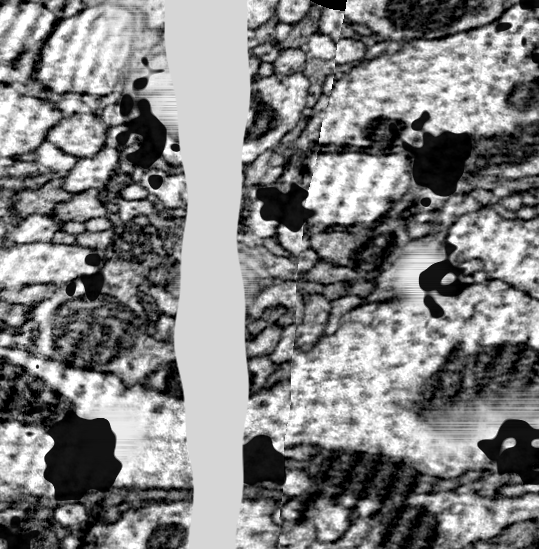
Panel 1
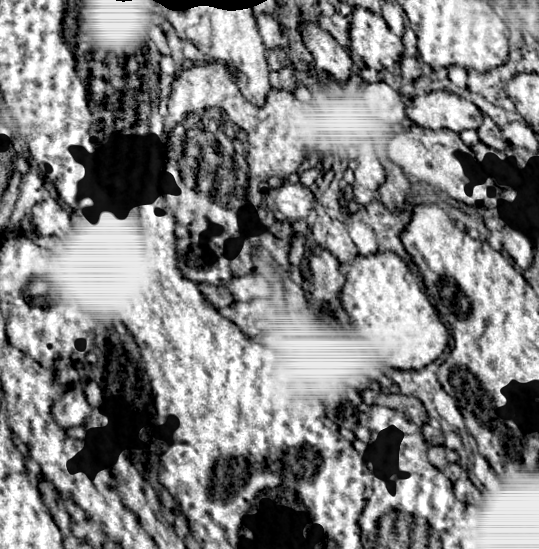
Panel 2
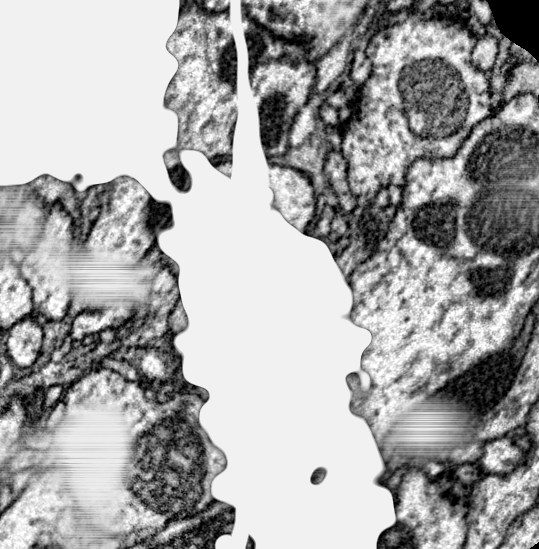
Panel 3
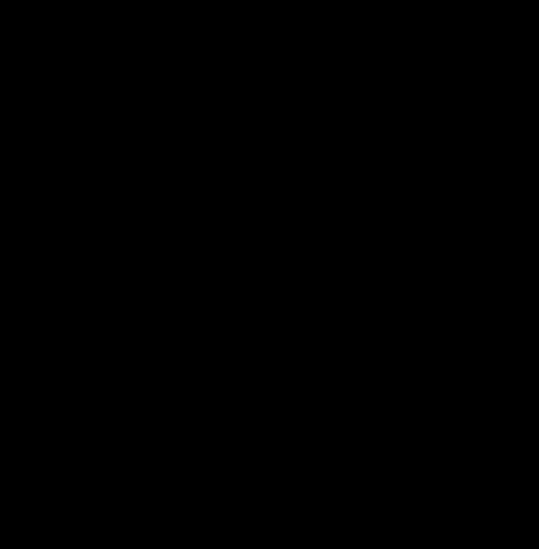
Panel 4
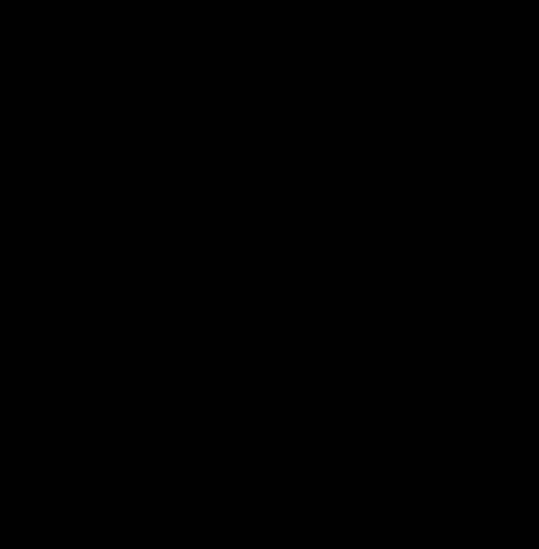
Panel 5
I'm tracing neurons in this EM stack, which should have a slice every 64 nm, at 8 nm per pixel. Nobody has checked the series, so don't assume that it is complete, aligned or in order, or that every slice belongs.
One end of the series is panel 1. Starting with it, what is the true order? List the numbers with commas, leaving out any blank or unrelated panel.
1, 2, 3

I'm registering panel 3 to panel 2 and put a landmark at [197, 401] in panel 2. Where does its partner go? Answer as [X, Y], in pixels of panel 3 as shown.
[425, 348]

